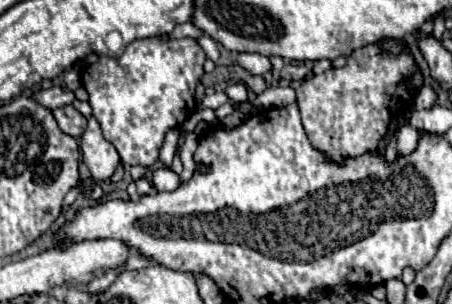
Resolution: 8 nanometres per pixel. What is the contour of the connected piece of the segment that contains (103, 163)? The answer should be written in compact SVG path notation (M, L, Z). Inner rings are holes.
M94 116L88 120L88 128L82 134L80 150L82 150L82 160L88 166L92 178L98 182L110 180L116 166L120 164L120 156L116 148L102 136L100 124Z

